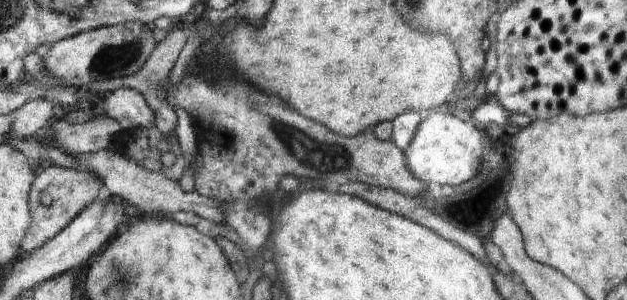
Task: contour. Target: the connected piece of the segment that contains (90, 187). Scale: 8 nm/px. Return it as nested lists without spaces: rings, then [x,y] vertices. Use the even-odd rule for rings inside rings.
[[[55,164],[45,169],[39,168],[34,175],[28,197],[31,225],[24,237],[23,248],[27,253],[41,247],[45,241],[63,231],[85,207],[103,195],[102,180],[81,169],[63,169]]]

